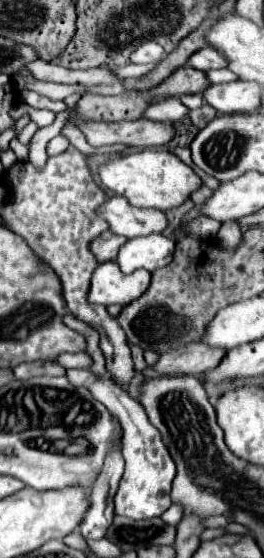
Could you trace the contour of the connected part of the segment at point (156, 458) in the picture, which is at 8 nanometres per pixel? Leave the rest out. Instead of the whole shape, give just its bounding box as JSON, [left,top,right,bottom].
[87,372,175,520]

